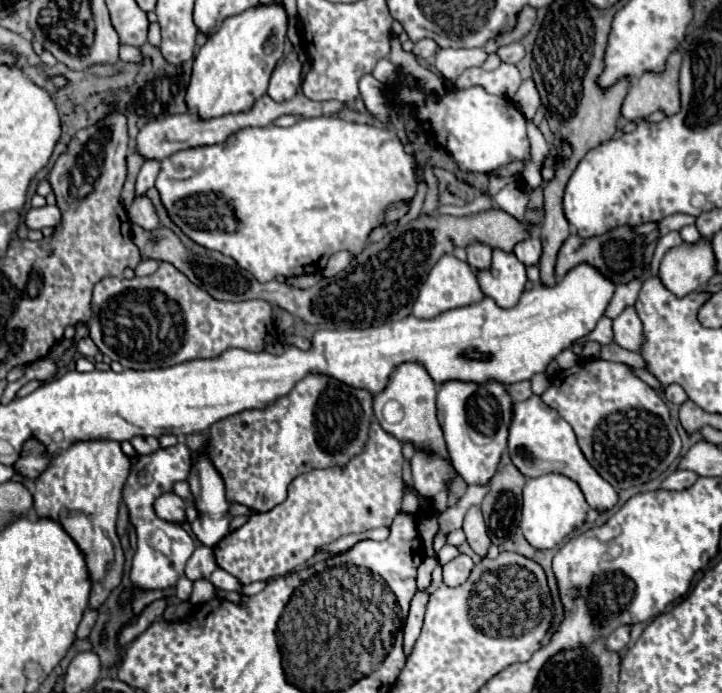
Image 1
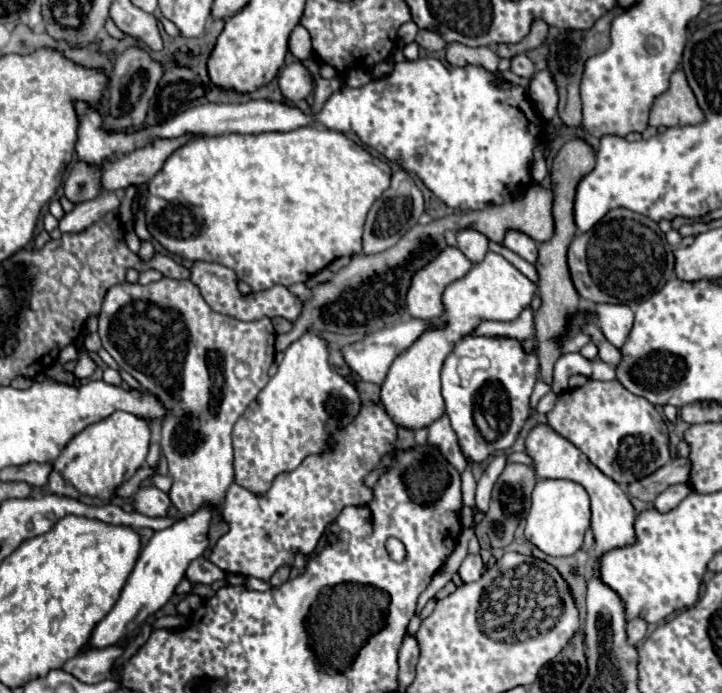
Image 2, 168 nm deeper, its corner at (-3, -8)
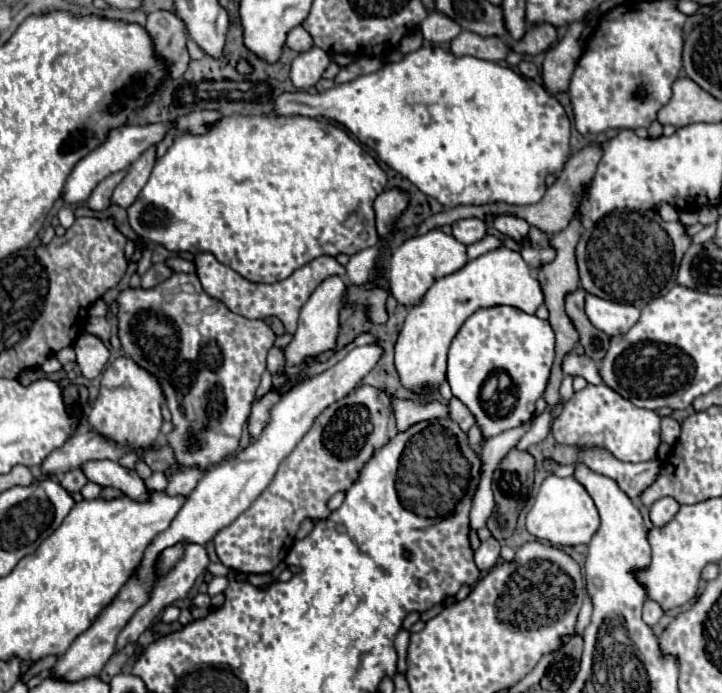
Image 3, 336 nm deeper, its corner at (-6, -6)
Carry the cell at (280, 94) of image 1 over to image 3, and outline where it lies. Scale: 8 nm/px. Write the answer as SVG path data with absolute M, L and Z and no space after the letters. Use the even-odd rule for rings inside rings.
M316 46L298 54L290 64L290 80L298 90L312 88L320 78L326 66L330 64L330 56Z

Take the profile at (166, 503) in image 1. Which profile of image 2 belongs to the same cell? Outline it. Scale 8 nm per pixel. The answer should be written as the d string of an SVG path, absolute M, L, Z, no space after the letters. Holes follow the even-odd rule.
M141 486L135 494L133 494L133 508L135 512L141 512L145 516L157 518L157 516L165 516L167 508L169 508L171 500L165 492L161 492L155 486Z

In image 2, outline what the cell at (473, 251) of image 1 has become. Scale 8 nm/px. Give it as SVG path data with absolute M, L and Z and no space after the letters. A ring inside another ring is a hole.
M463 228L463 230L457 230L457 248L471 260L471 262L481 262L483 256L487 254L487 248L489 246L489 240L473 230L473 228Z

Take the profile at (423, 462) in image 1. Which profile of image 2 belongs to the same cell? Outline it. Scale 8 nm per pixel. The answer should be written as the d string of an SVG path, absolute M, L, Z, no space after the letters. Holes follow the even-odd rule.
M443 414L439 420L435 420L435 424L429 426L429 438L427 438L429 444L437 444L441 454L459 470L463 472L465 470L465 456L459 448L459 440L451 428L451 422L447 420L447 414Z

